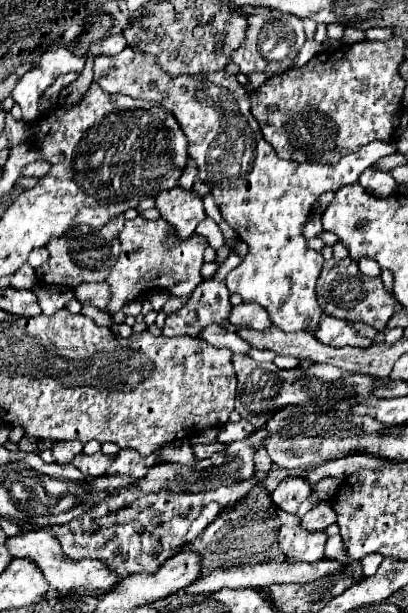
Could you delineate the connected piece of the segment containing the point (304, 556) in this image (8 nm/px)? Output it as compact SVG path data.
M275 508L275 514L281 520L278 531L278 544L285 554L287 562L317 562L323 558L325 532L307 532L301 528L301 518L293 516L280 508Z

